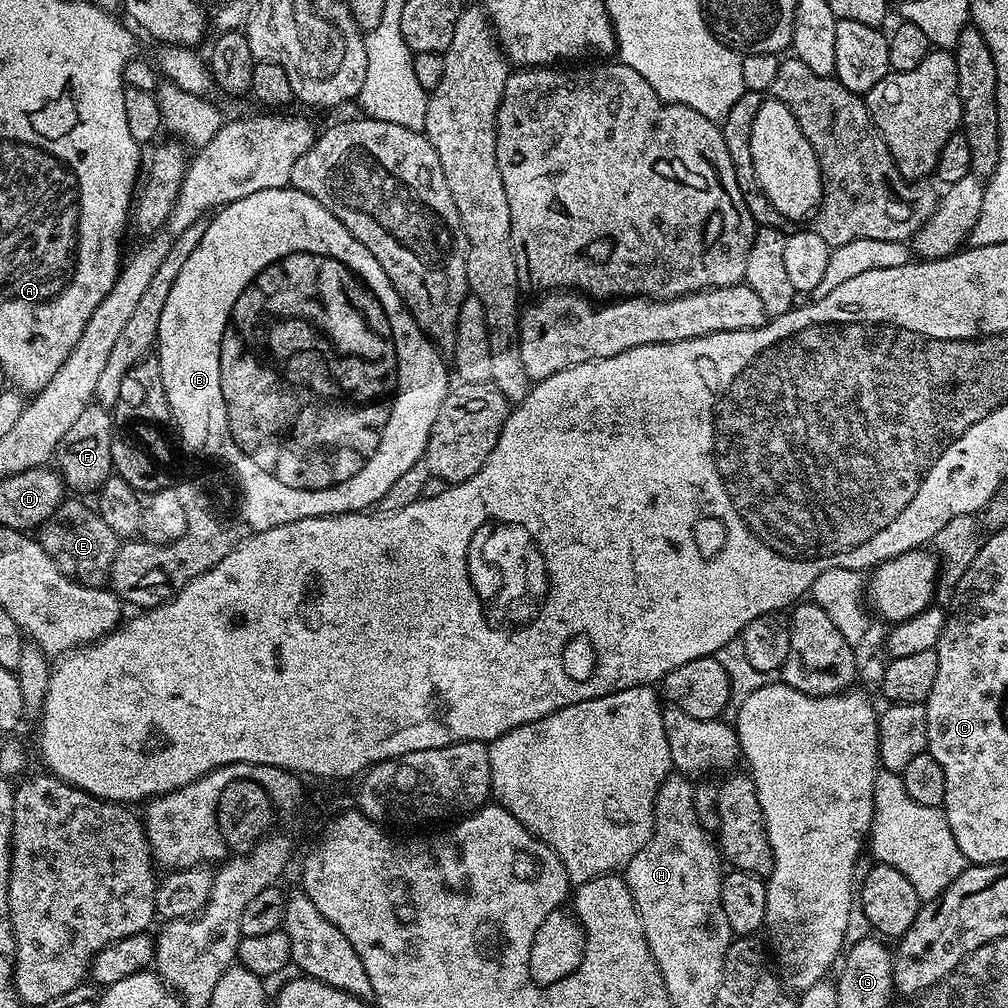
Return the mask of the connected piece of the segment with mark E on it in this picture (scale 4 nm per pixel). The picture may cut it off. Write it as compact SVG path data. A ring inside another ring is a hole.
M76 498L65 499L57 512L45 524L40 525L38 543L42 546L42 550L46 550L46 554L55 562L60 572L66 573L74 580L79 580L87 588L103 588L108 584L110 566L116 558L116 551L122 547L121 537L116 536L114 530L110 530L110 526L106 526L106 522L102 522L100 513L96 511L95 507L88 505L87 508L86 505L79 504L78 501L72 499Z

